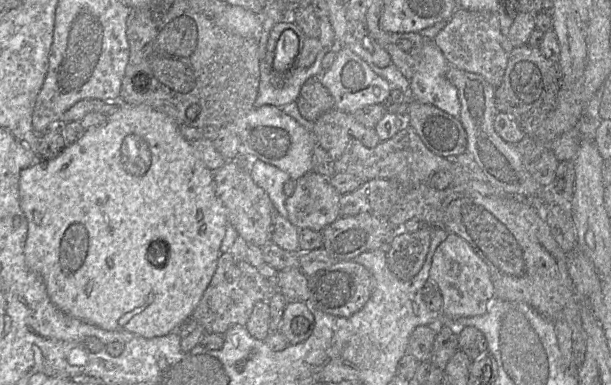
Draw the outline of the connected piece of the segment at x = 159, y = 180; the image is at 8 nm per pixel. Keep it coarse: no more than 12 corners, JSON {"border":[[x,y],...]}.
{"border":[[120,104],[20,172],[52,303],[190,319],[228,224],[167,114]]}

